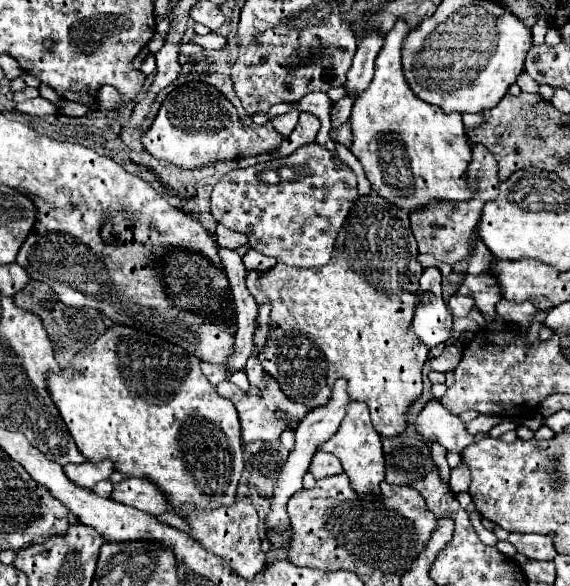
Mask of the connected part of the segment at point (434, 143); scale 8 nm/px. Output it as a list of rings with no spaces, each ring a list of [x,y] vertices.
[[[398,19],[386,33],[376,57],[374,79],[354,101],[350,115],[354,133],[350,151],[364,165],[374,191],[406,211],[424,207],[432,199],[466,201],[472,197],[464,179],[472,149],[464,133],[462,115],[444,113],[440,107],[422,101],[404,77],[402,43],[410,31],[412,27]]]

